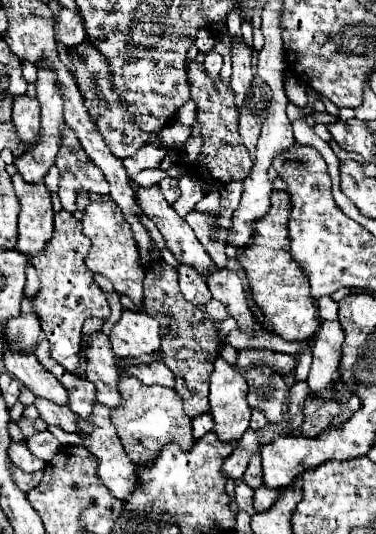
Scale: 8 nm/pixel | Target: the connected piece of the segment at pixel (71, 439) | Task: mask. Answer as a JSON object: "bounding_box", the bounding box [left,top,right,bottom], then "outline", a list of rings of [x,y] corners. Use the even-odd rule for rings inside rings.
{"bounding_box":[48,426,82,446],"outline":[[[48,426],[48,430],[56,436],[58,441],[63,446],[75,446],[82,445],[82,438],[77,433],[69,433],[63,431],[58,426]]]}

